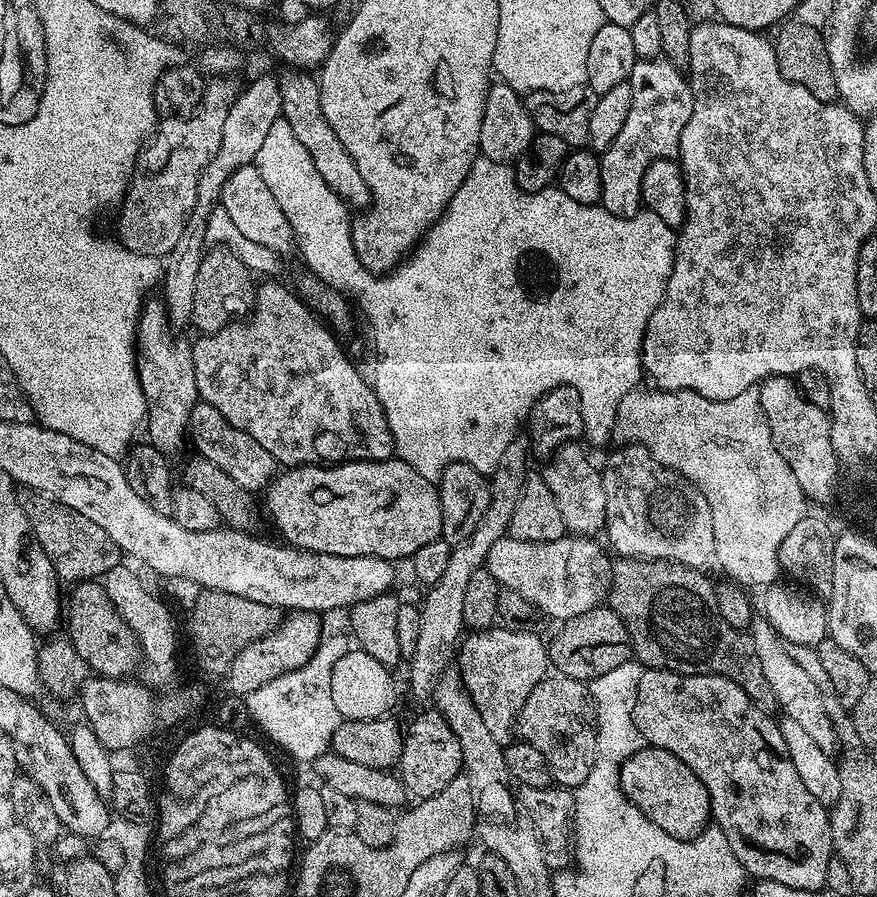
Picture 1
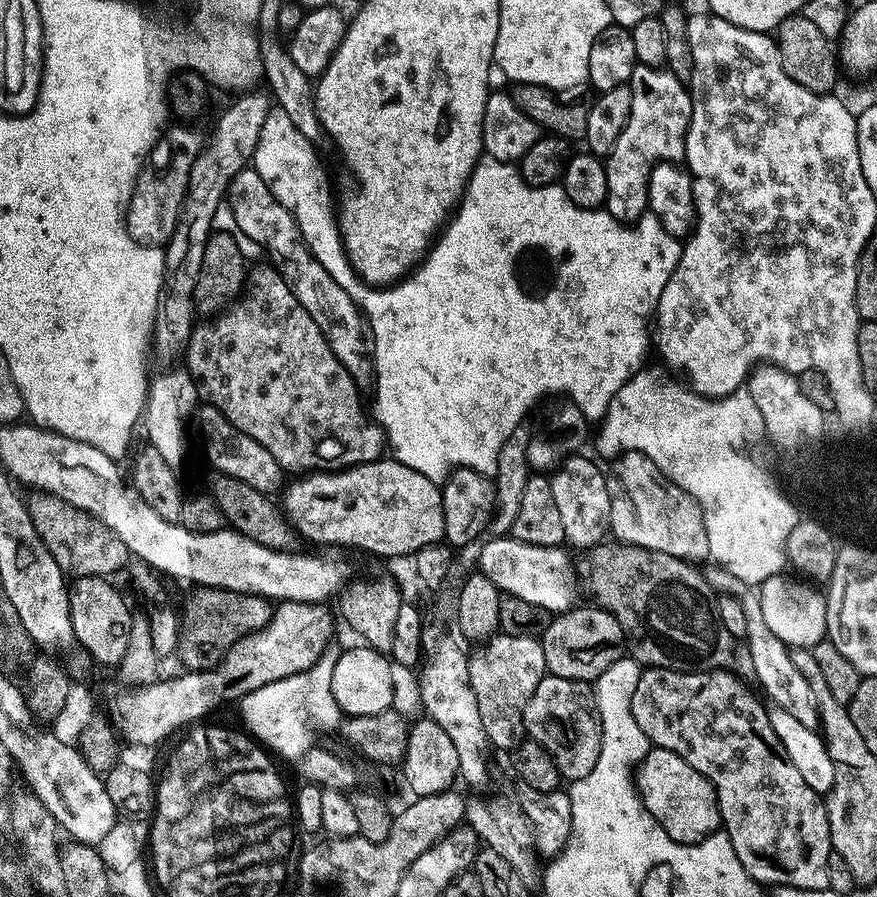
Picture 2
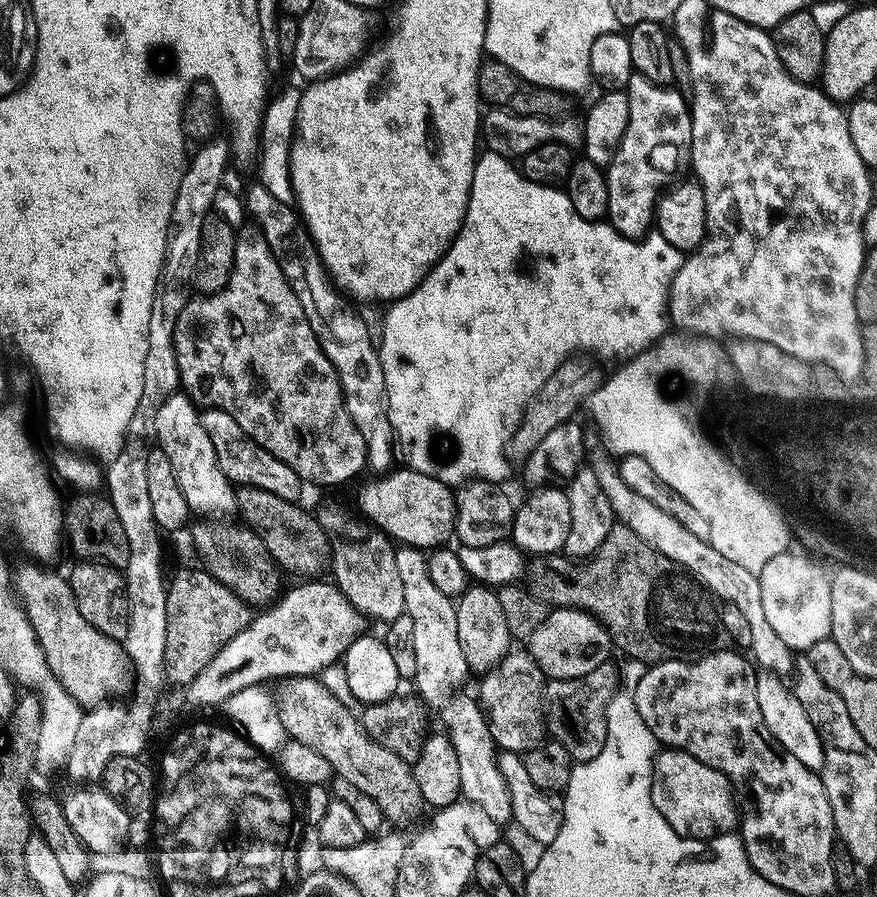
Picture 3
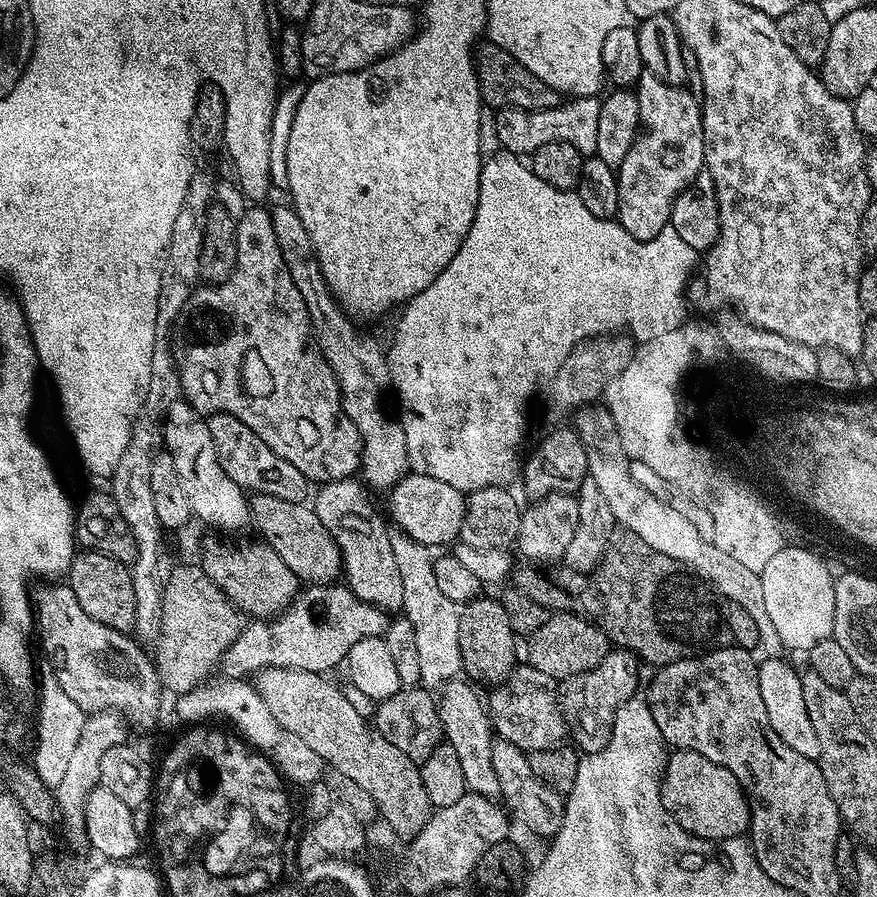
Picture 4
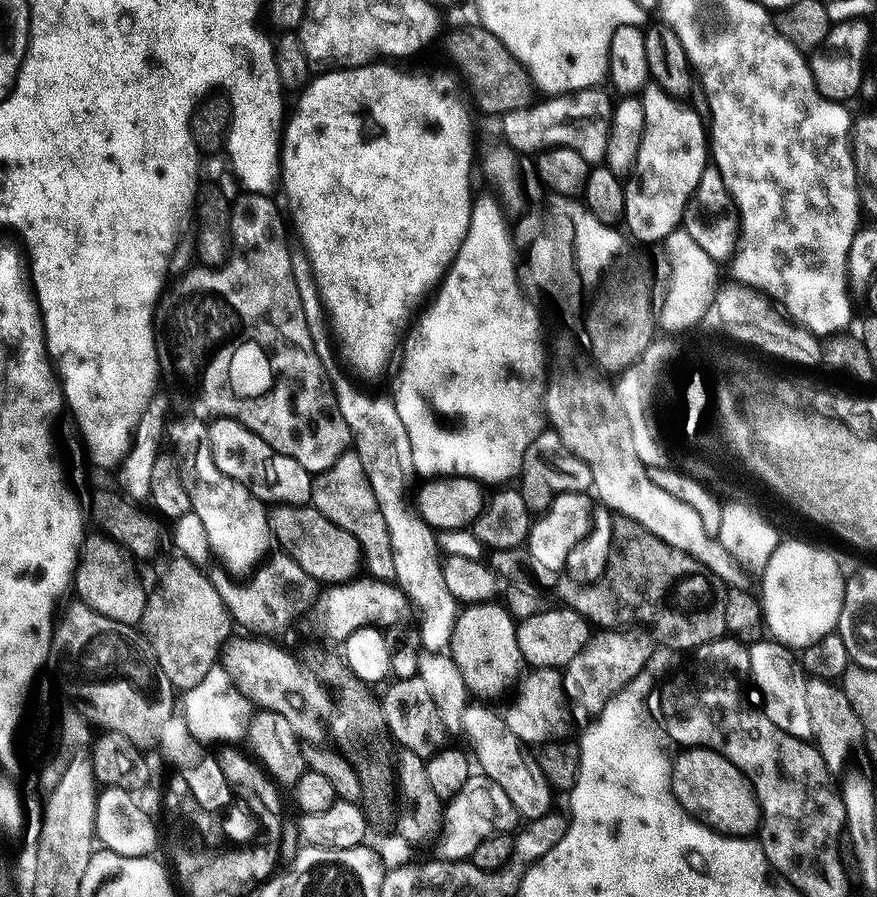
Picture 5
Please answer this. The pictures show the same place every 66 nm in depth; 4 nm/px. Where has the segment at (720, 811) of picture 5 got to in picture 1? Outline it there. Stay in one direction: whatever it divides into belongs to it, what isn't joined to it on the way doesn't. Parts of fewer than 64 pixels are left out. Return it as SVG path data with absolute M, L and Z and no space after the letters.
M641 750L636 752L620 768L620 789L633 806L640 811L654 826L666 830L675 840L693 840L710 824L710 801L706 786L700 784L700 779L693 776L690 769L682 761L676 760L674 754L659 750Z

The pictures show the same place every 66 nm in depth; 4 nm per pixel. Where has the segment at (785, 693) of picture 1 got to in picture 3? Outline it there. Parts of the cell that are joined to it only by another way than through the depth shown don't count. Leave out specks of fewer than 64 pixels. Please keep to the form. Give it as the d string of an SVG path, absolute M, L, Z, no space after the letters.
M613 461L610 462L596 462L594 467L598 474L598 482L601 483L602 490L611 503L613 515L619 523L640 535L647 544L666 558L673 560L675 564L687 568L717 601L733 604L738 606L738 610L742 610L746 622L750 622L750 634L754 637L750 652L761 669L777 674L791 673L794 668L794 652L782 642L766 618L765 609L762 607L762 586L759 585L759 575L738 566L738 562L730 562L730 558L718 554L718 550L714 550L714 546L708 543L707 539L700 537L699 540L693 529L687 528L669 512L663 511L657 504L631 490L621 478L619 467Z

